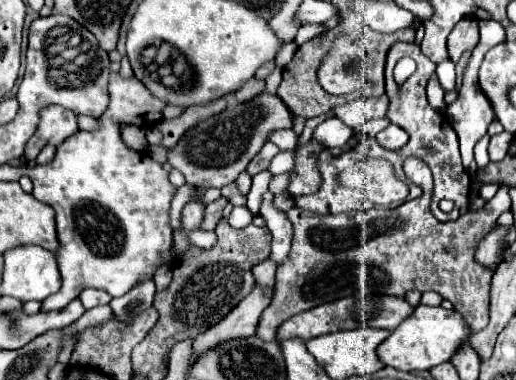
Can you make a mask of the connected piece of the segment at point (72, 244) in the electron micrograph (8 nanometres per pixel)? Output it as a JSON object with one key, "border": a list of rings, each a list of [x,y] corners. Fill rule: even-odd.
{"border":[[[112,73],[108,91],[110,105],[100,117],[98,131],[78,131],[56,147],[56,155],[50,163],[24,167],[26,175],[34,183],[32,195],[42,203],[50,203],[56,211],[56,231],[60,241],[60,251],[56,253],[56,259],[62,275],[62,287],[58,293],[42,301],[42,313],[66,307],[86,287],[102,289],[112,297],[122,297],[138,283],[152,279],[156,269],[164,265],[162,255],[170,253],[172,249],[170,203],[176,187],[168,181],[168,171],[160,163],[152,161],[144,151],[138,153],[134,149],[128,149],[126,143],[120,139],[118,131],[120,123],[159,123],[164,101],[156,101],[156,97],[150,97],[148,89],[134,75],[124,79],[119,73]]]}

